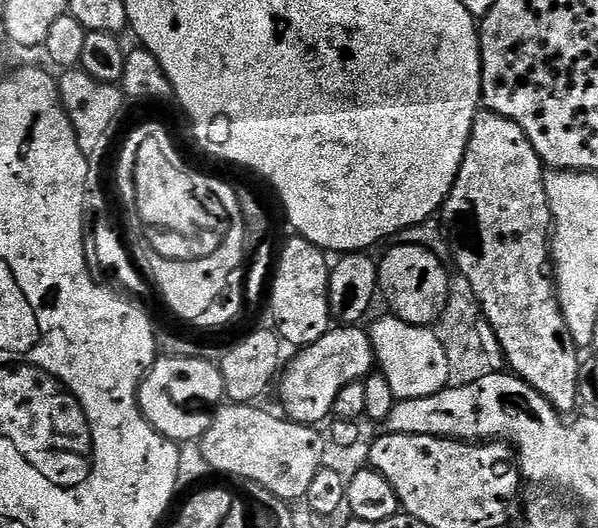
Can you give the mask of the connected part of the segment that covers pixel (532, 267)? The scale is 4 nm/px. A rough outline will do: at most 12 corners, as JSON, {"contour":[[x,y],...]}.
{"contour":[[477,112],[442,227],[507,367],[557,412],[582,356],[546,165]]}

